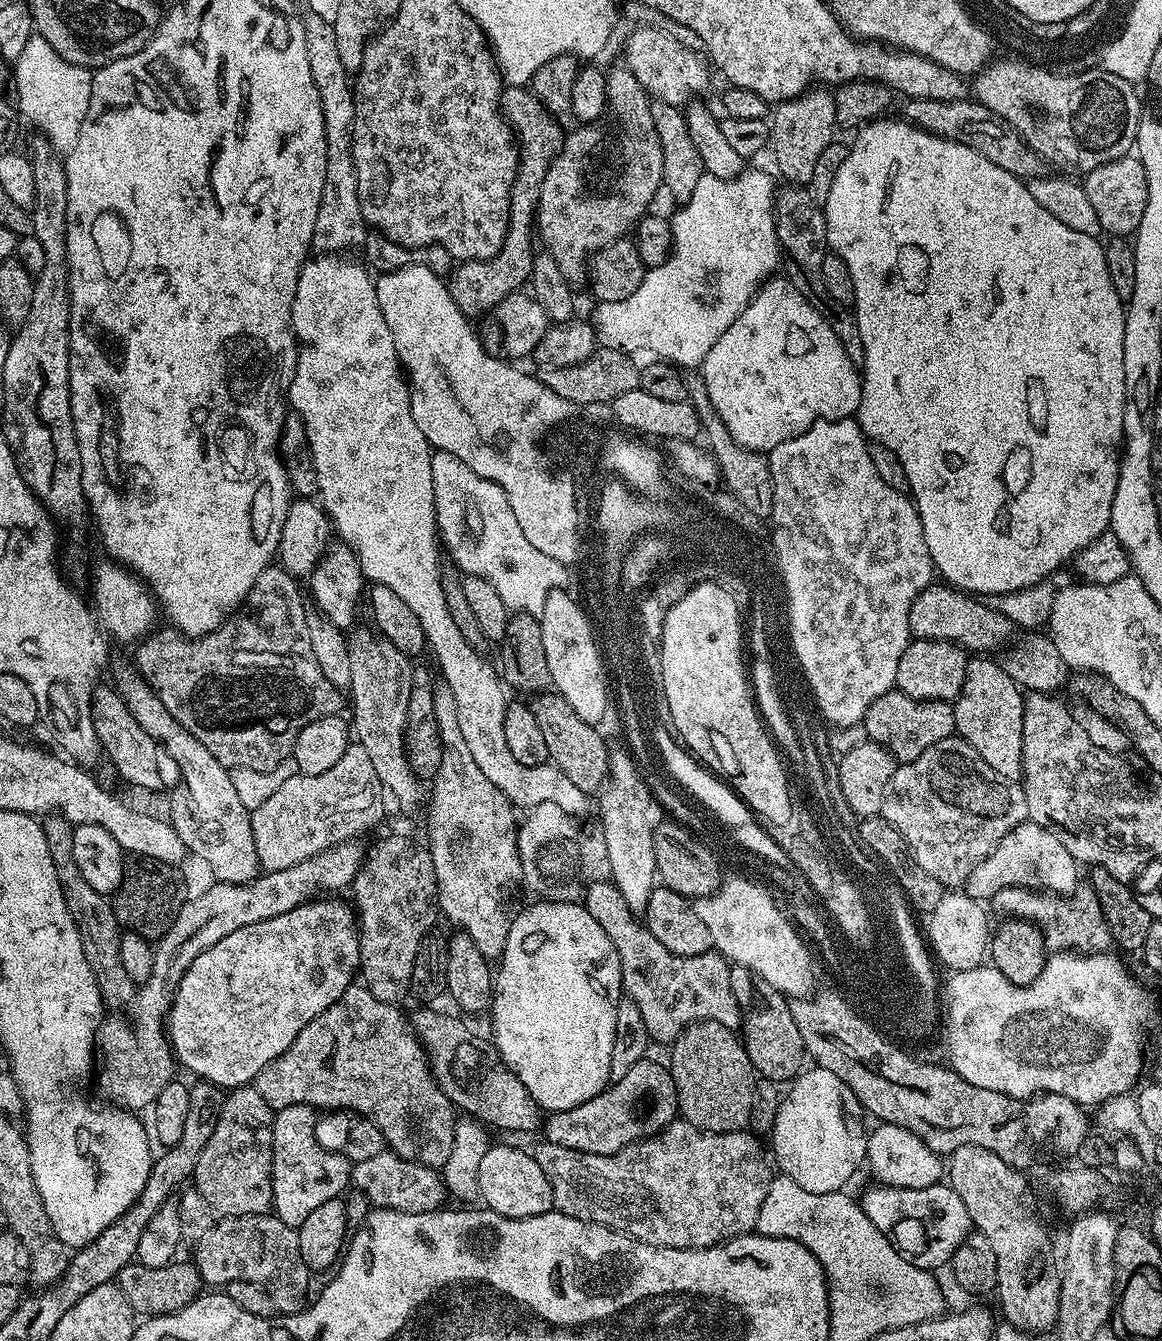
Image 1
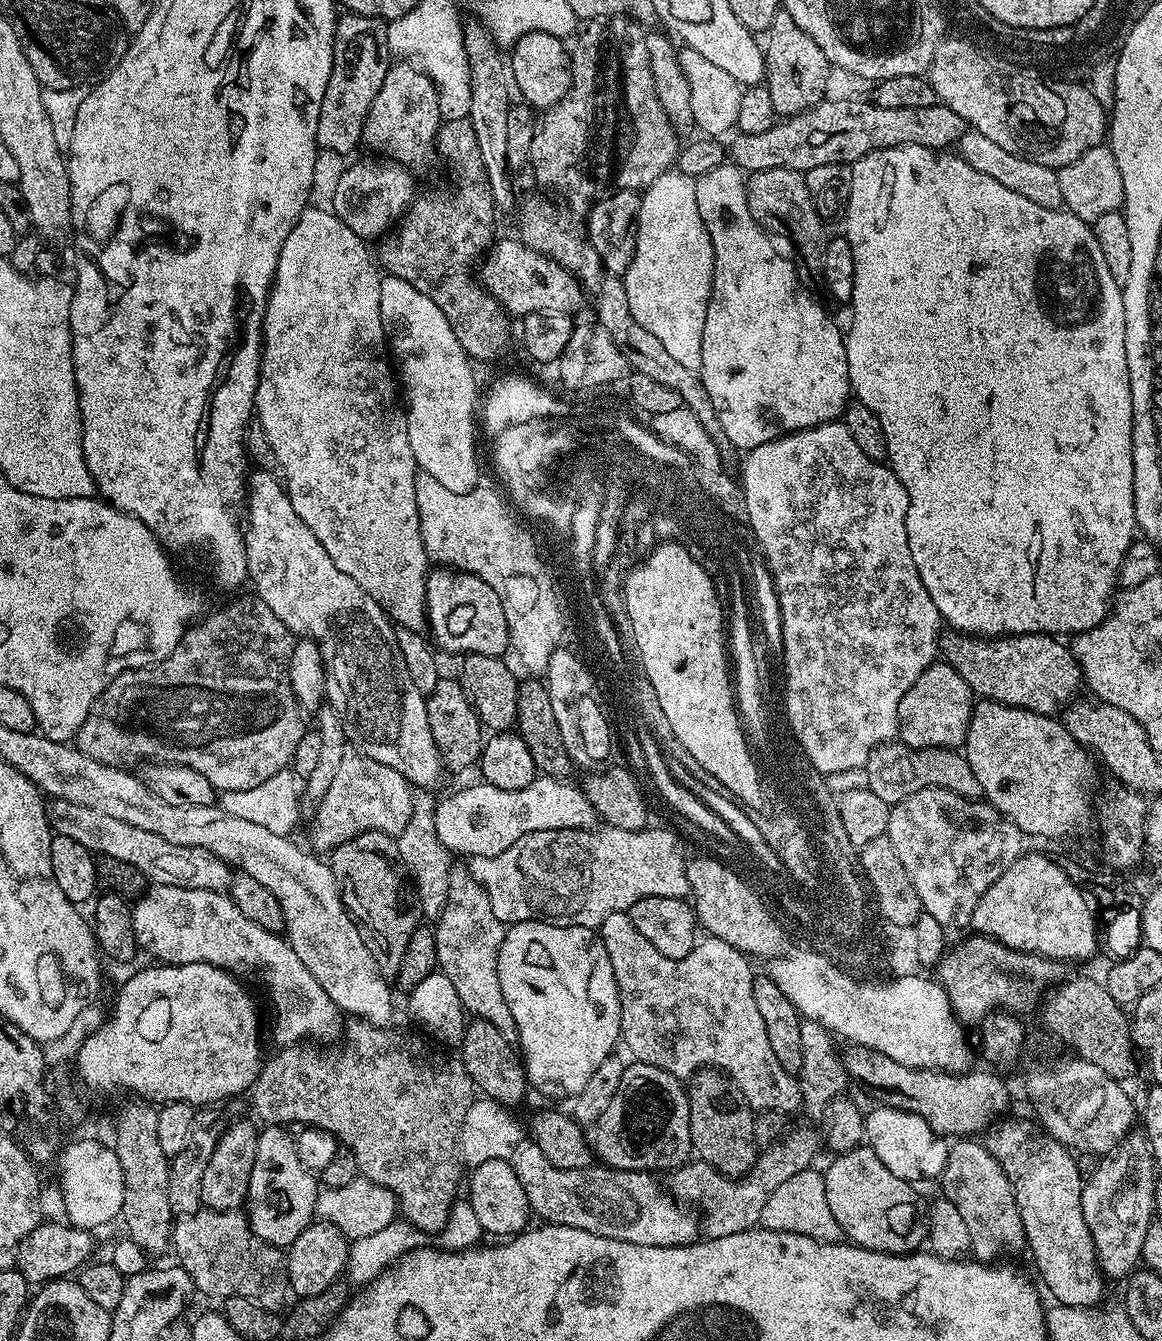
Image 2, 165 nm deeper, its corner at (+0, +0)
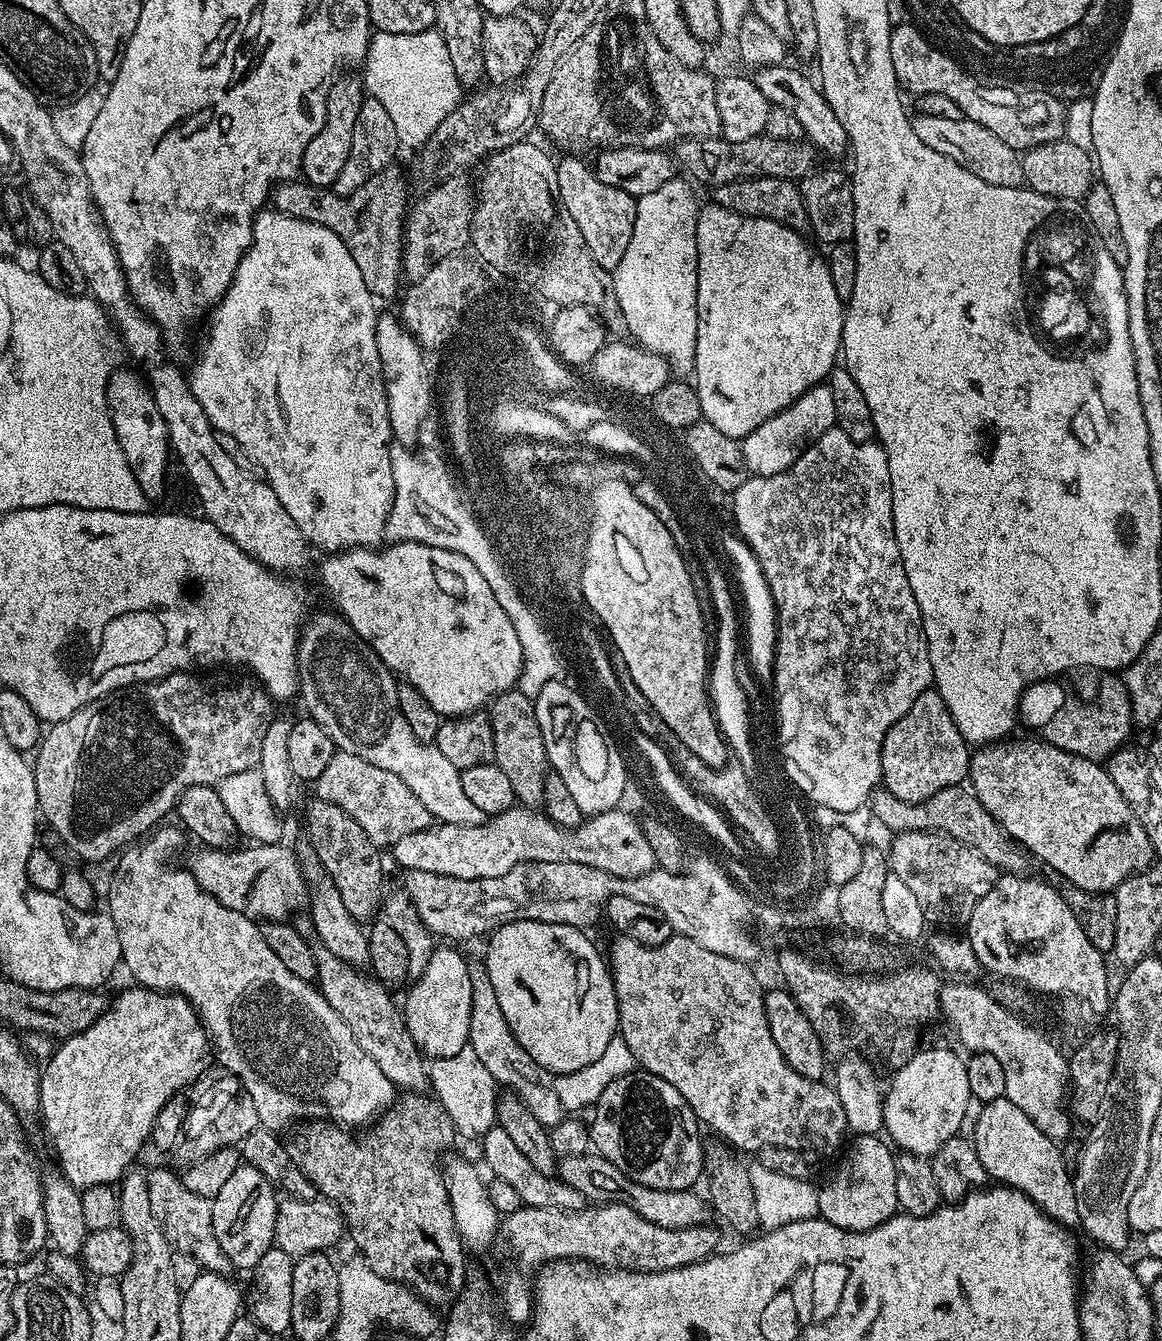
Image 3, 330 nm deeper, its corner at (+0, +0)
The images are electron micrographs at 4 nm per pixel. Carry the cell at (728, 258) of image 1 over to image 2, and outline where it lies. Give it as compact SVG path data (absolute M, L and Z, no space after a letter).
M669 170L661 174L649 188L643 189L640 197L640 213L636 219L636 252L632 255L632 261L627 270L624 271L623 281L626 290L626 298L628 299L628 312L638 323L646 330L650 330L650 334L654 334L654 338L658 338L658 342L662 342L662 347L672 355L681 366L686 366L689 370L699 372L702 366L702 326L706 326L706 310L708 303L712 297L712 279L714 278L714 250L712 249L712 239L706 230L706 226L702 222L702 218L698 214L698 198L696 197L696 181L693 177L677 170Z

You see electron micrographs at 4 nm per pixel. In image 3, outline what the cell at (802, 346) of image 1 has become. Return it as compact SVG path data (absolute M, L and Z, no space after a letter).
M714 202L696 213L698 342L694 377L700 415L738 441L758 430L766 418L786 410L806 390L825 383L842 352L845 301L838 298L838 290L830 282L827 259L800 236L797 229L734 214Z

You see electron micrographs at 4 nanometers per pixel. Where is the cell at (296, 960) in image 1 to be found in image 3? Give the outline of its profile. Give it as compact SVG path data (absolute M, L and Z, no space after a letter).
M131 987L125 992L118 993L116 1000L114 996L108 1009L100 1015L98 1022L94 1022L94 1026L90 1026L90 1030L82 1030L82 1034L74 1034L68 1040L63 1041L52 1055L47 1057L45 1064L48 1065L43 1065L40 1074L40 1111L38 1116L39 1119L44 1119L44 1132L48 1135L53 1150L56 1151L56 1160L60 1163L59 1171L77 1190L93 1188L99 1184L115 1185L124 1173L135 1165L132 1163L135 1162L140 1147L149 1143L154 1118L158 1118L158 1110L162 1110L162 1106L166 1106L166 1102L170 1102L170 1098L179 1096L188 1090L184 1088L190 1087L207 1070L208 1059L211 1061L214 1056L208 1031L201 1024L195 1006L187 998L177 996L175 992L157 992L155 988Z

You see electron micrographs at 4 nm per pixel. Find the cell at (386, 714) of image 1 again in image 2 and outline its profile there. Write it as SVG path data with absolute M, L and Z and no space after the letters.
M416 790L412 793L412 813L410 814L410 822L406 822L406 830L402 830L402 834L396 840L396 845L400 851L400 861L405 869L412 871L412 880L416 883L416 896L420 899L419 911L431 918L439 917L440 911L446 906L446 898L450 890L450 872L454 867L453 853L449 852L446 846L442 846L442 842L438 838L438 830L436 829L436 806L437 797L432 797L433 793L428 790Z

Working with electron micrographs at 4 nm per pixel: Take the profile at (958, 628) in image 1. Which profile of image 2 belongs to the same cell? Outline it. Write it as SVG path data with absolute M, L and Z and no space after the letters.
M948 630L940 637L938 652L951 668L966 678L966 686L977 697L1034 710L1034 714L1056 716L1082 688L1078 662L1071 647L1062 641L1042 632L985 638Z

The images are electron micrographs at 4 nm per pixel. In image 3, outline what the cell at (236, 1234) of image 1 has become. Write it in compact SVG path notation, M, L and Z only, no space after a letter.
M156 1168L147 1173L148 1193L150 1194L150 1210L154 1210L154 1218L166 1238L177 1252L192 1255L199 1262L201 1269L221 1274L229 1271L230 1265L218 1238L214 1234L211 1222L212 1201L186 1190L183 1179L176 1176L168 1168Z

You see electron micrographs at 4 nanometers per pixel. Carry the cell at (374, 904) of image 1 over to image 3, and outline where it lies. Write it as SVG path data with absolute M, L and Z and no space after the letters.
M312 798L304 808L304 816L308 819L307 843L311 844L320 865L334 882L342 902L346 902L346 910L350 910L355 920L371 921L377 915L375 912L380 908L380 895L384 892L381 849L377 848L374 842L370 842L366 830L362 830L362 826L358 826L358 822L354 822L354 818L346 814L346 810L334 806L334 802Z

